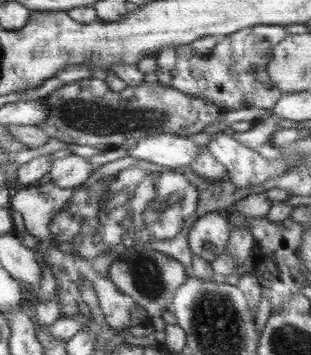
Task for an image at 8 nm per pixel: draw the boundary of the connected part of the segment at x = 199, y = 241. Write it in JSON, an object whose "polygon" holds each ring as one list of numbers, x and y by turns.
{"polygon":[[209,212,191,226,188,244,201,259,212,262,225,253,231,225,226,213]]}

